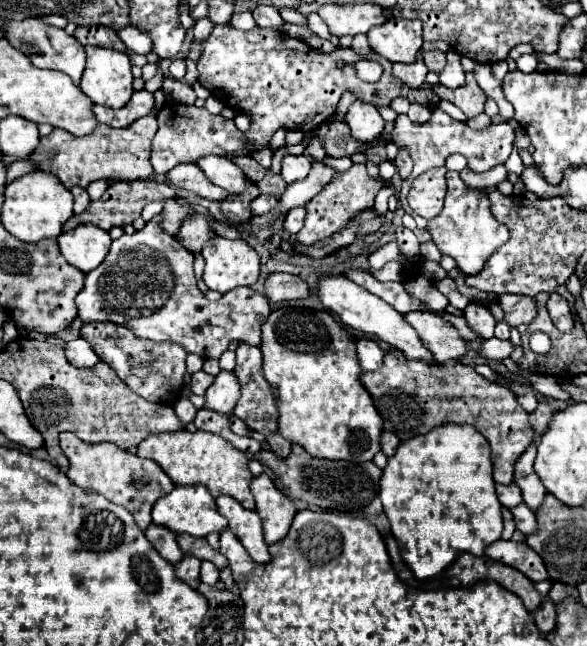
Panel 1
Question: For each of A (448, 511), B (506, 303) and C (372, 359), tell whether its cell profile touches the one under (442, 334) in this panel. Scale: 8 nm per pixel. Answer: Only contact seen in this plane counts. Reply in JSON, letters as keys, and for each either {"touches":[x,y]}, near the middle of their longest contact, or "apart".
{"A":"apart","B":"apart","C":"apart"}

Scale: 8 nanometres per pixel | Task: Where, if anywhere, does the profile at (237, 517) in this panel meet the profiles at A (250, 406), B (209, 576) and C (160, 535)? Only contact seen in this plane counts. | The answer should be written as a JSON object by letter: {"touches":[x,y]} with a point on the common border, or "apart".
{"A":"apart","B":"apart","C":"apart"}

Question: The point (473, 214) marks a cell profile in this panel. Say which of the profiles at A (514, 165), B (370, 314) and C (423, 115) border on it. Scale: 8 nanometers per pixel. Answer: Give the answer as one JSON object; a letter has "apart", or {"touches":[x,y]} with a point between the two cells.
{"A":"apart","B":"apart","C":"apart"}

